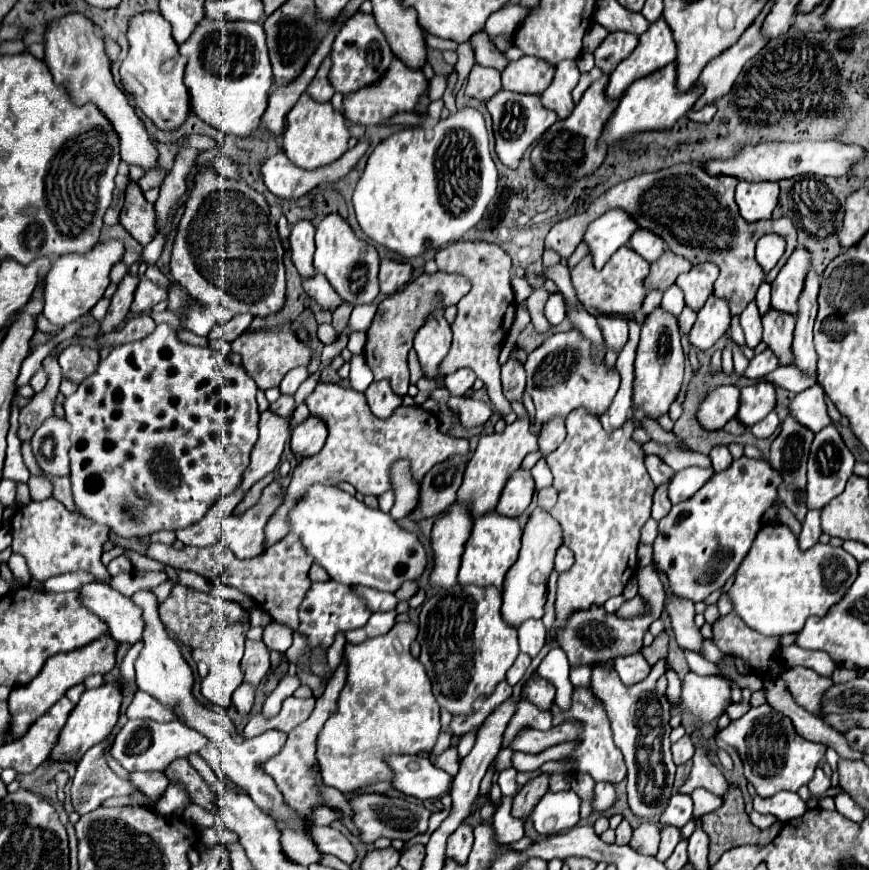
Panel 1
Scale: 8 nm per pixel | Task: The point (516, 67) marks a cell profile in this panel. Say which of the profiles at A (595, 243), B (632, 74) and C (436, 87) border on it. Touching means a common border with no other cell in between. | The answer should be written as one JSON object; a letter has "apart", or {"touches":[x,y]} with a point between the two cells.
{"A":"apart","B":"apart","C":"apart"}

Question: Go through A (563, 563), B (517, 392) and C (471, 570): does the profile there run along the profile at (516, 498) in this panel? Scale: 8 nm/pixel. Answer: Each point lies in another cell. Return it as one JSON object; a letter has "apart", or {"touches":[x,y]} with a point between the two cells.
{"A":"apart","B":"apart","C":{"touches":[505,514]}}

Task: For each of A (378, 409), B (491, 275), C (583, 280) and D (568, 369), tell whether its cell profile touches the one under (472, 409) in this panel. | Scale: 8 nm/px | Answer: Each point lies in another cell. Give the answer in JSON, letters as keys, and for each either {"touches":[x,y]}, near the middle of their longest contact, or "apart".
{"A":"apart","B":{"touches":[494,409]},"C":"apart","D":"apart"}

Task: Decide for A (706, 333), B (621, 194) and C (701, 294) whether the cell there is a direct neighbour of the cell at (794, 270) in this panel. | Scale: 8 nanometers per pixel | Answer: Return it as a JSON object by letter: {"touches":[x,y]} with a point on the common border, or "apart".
{"A":"apart","B":{"touches":[783,266]},"C":"apart"}

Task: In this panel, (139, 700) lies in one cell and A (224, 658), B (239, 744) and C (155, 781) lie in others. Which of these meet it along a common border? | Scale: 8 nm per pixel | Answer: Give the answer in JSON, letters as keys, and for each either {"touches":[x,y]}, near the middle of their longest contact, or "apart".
{"A":"apart","B":{"touches":[157,701]},"C":"apart"}

